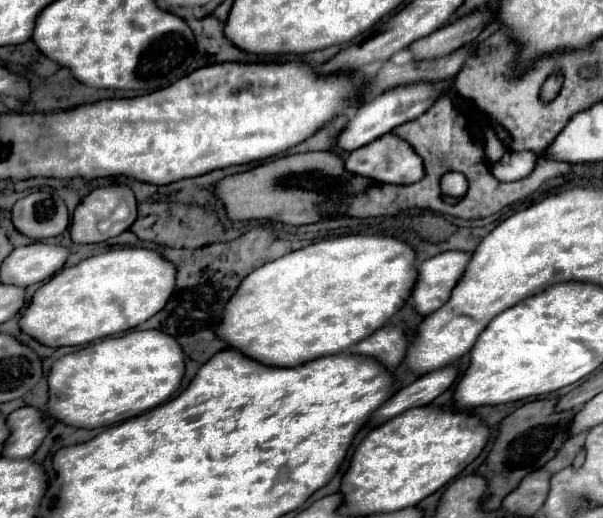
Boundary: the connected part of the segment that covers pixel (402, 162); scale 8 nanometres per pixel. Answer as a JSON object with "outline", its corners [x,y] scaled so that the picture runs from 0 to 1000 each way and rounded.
{"outline":[[[638,259],[625,270],[619,270],[615,278],[575,297],[572,328],[582,336],[615,344],[622,351],[635,351],[635,355],[685,355],[701,344],[698,305],[688,297],[688,290],[672,270],[665,270],[655,259]]]}

